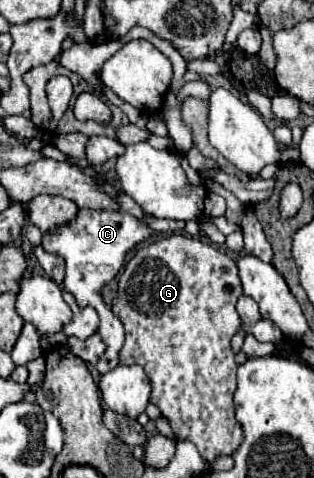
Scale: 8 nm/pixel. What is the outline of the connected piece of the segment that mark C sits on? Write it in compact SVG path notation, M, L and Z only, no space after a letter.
M84 208L78 210L74 220L62 226L56 226L54 232L42 234L42 248L50 254L62 256L66 262L64 290L76 298L78 306L82 308L92 306L100 316L98 332L108 346L106 354L96 364L96 370L100 374L106 374L118 366L118 352L120 352L120 346L124 344L124 326L112 314L110 306L106 306L102 290L124 268L128 252L152 236L158 236L158 232L142 224L138 218L134 218L128 212L106 212L106 210L84 210Z

